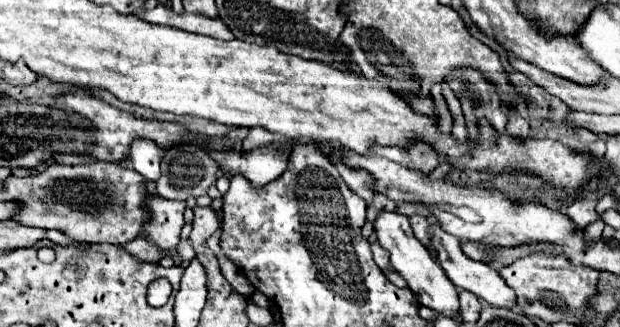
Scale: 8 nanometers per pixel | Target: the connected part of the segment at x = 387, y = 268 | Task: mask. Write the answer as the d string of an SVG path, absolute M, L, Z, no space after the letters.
M373 242L373 244L371 244L371 250L373 250L373 260L375 260L375 264L383 270L383 274L385 274L395 286L405 288L407 282L403 282L403 278L399 278L399 272L393 270L393 266L391 266L391 262L389 262L387 250L383 250L383 246L379 246L379 242Z

